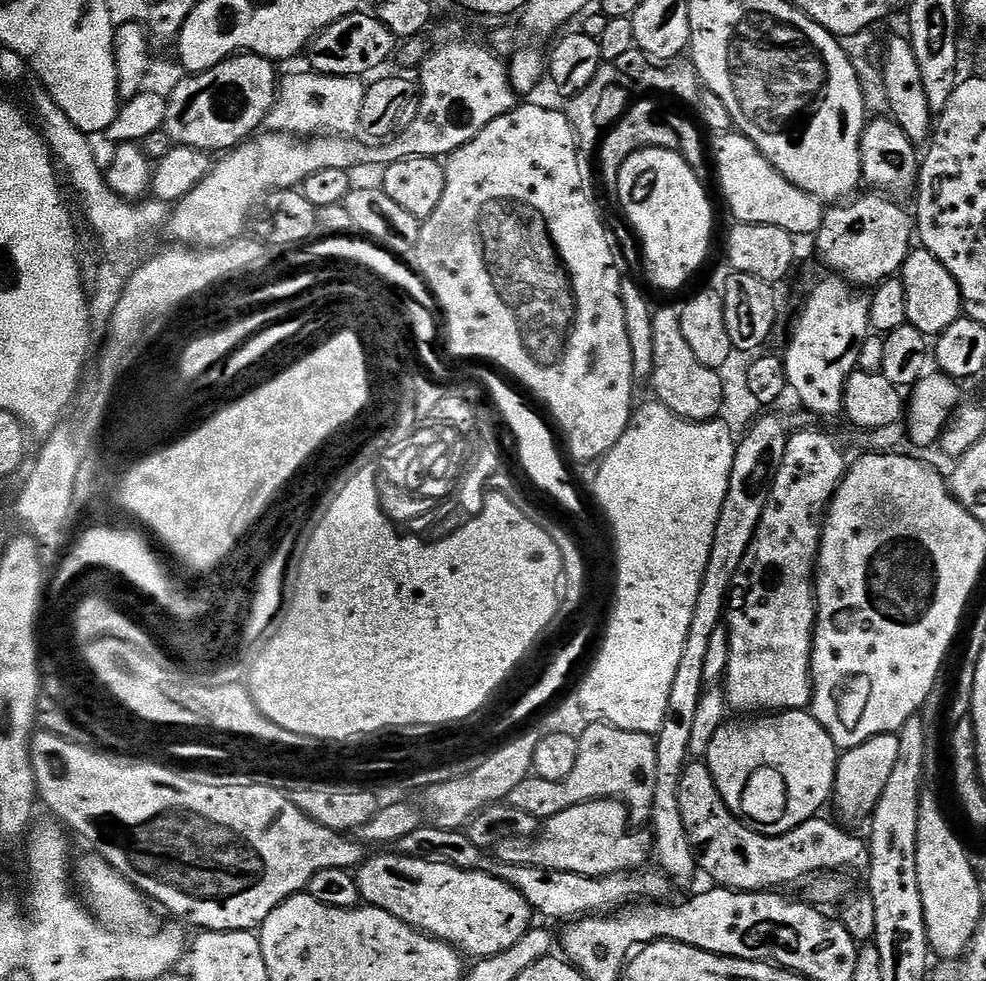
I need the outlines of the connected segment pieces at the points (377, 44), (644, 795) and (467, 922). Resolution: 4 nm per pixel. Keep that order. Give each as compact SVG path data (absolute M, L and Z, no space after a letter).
M367 11L352 12L346 18L334 22L321 32L308 45L306 57L311 71L321 72L323 76L367 77L367 72L380 68L392 55L397 55L396 36L382 23L379 15L367 16Z
M588 724L585 729L585 732L579 733L578 736L578 766L574 766L573 772L567 778L562 778L562 782L546 782L531 774L510 791L506 799L507 803L518 810L526 810L526 814L543 822L549 820L554 814L562 814L562 810L570 810L570 806L578 806L591 800L623 800L628 805L631 823L636 826L647 825L652 819L654 782L658 778L655 739L646 734L618 730L609 724Z
M392 850L385 852L388 852L385 856L369 855L364 863L355 869L354 875L361 901L373 908L386 910L386 914L394 914L394 918L406 922L427 936L445 940L465 957L483 958L502 954L502 950L510 950L510 946L514 946L514 942L518 942L518 938L522 938L529 928L533 927L534 910L528 905L526 898L522 898L522 894L514 890L514 886L485 872L442 866L440 862L422 862L418 858L401 856Z

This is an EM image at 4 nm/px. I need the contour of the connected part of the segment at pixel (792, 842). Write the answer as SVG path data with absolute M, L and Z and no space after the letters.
M689 762L678 786L678 806L682 810L682 822L690 838L692 853L696 856L696 866L701 873L712 879L719 887L735 888L738 892L766 892L784 890L787 884L796 884L799 880L807 881L821 874L844 874L847 868L852 872L867 873L870 866L870 850L863 835L855 836L847 832L839 823L831 824L828 820L813 818L802 822L794 830L781 836L767 836L748 827L740 817L735 816L726 806L707 763Z

